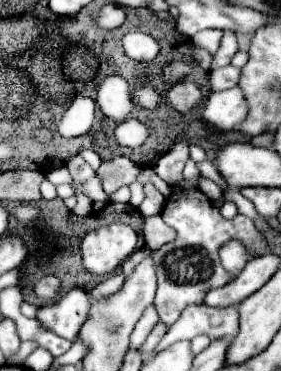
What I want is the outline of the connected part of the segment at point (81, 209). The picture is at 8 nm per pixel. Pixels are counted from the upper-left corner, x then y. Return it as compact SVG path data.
M75 191L75 195L79 197L79 201L77 201L77 205L73 207L73 215L77 215L77 217L87 217L87 215L91 215L93 207L91 207L89 197L85 197L85 195L79 193L79 191Z

